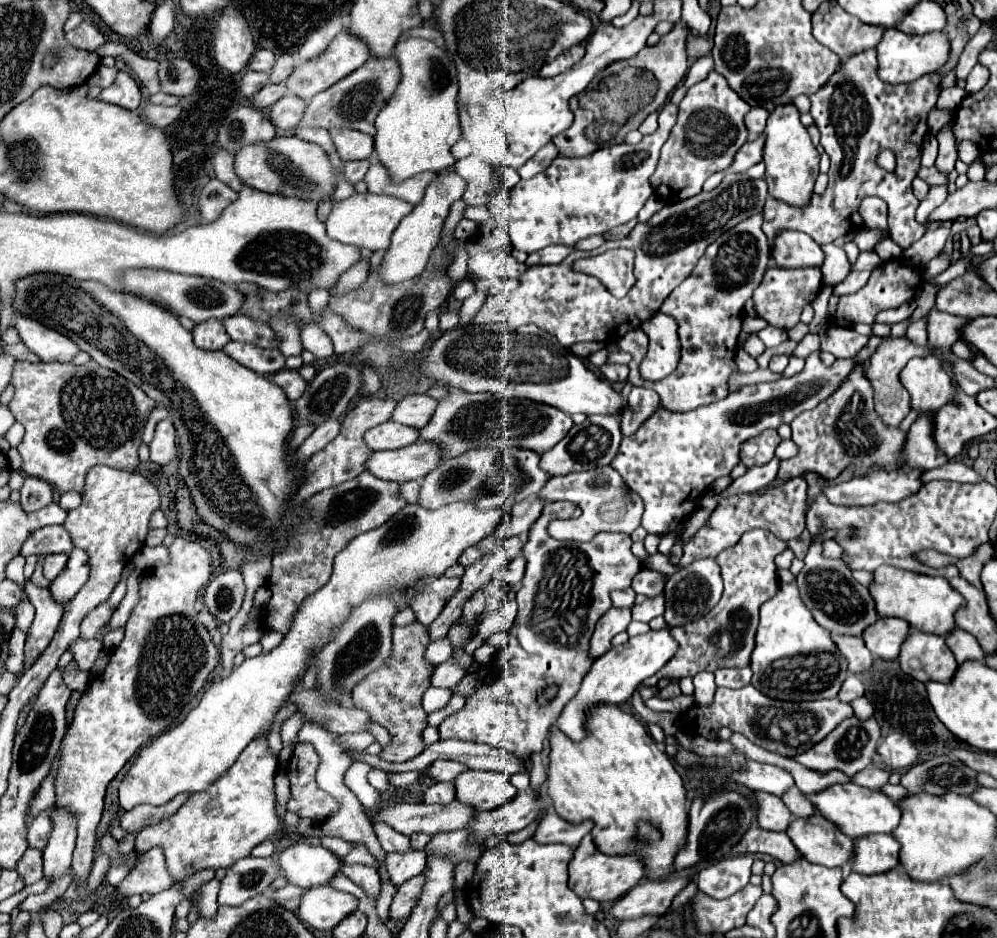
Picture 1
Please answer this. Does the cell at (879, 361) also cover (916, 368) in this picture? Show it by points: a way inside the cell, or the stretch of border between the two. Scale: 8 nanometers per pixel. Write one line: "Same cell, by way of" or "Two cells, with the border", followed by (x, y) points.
Two cells, with the border (911, 409), (911, 398), (909, 392), (901, 383), (900, 372), (911, 359), (932, 354)

